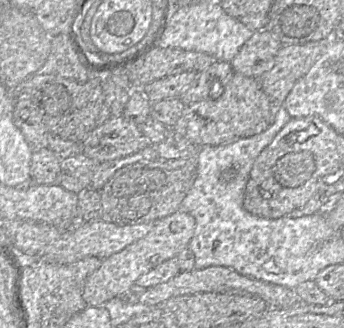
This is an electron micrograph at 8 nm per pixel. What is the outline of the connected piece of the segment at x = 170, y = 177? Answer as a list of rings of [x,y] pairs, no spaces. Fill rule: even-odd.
[[[197,158],[157,159],[118,169],[100,190],[100,219],[116,225],[157,222],[178,211],[197,177]]]

